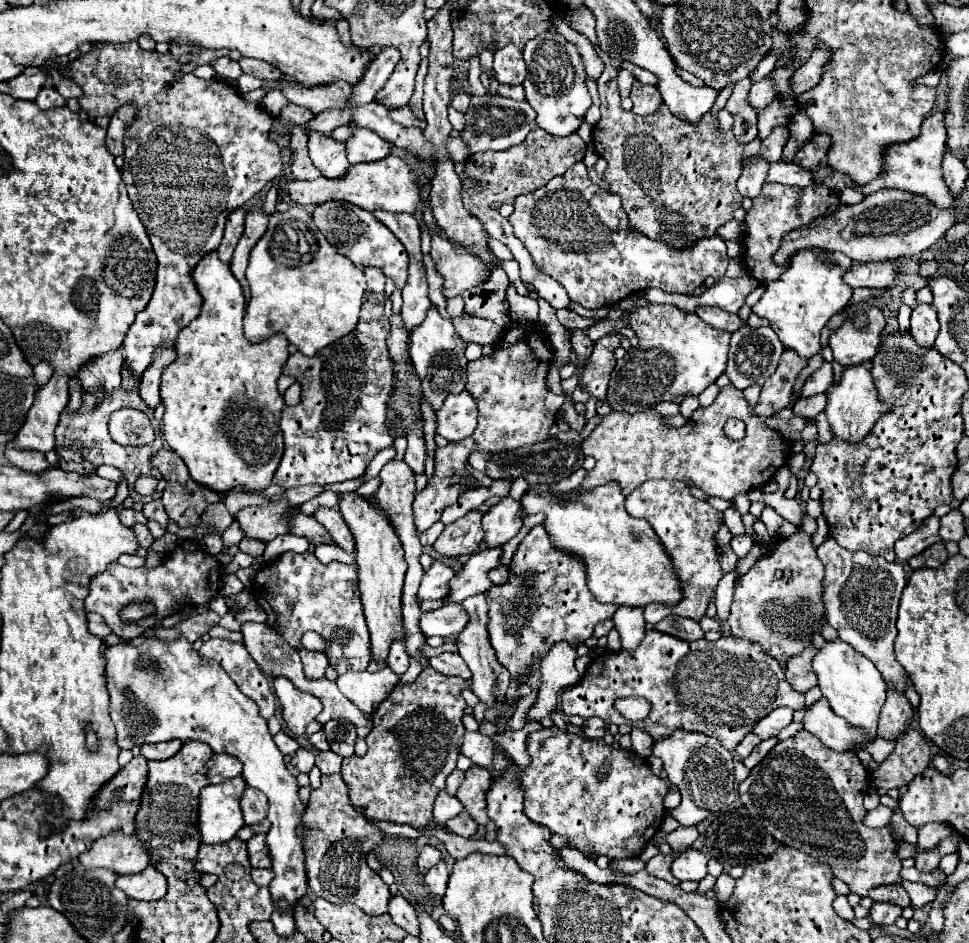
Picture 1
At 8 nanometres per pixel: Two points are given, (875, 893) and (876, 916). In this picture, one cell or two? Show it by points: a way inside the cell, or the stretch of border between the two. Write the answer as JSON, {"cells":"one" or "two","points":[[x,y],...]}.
{"cells":"two","points":[[874,903],[887,902],[890,904],[896,904],[896,906],[899,906],[903,909]]}

